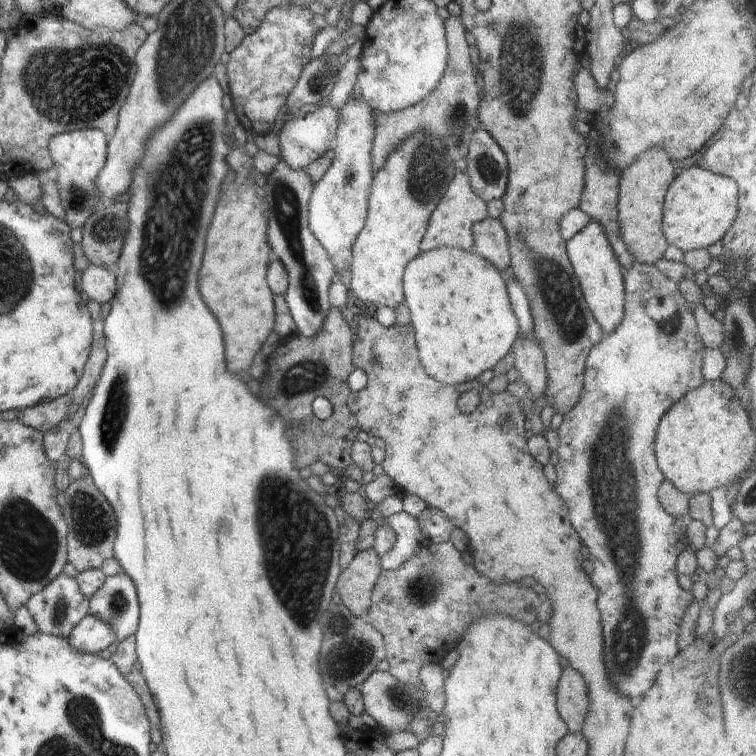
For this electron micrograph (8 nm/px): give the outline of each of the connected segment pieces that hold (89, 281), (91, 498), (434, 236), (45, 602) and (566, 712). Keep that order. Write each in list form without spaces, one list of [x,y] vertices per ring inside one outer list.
[[[90,263],[88,268],[83,270],[81,284],[83,292],[98,304],[102,305],[114,300],[117,286],[113,269]]]
[[[90,474],[80,480],[71,481],[64,491],[64,498],[66,504],[63,517],[68,526],[67,560],[78,572],[99,569],[104,560],[114,557],[116,514],[104,494],[96,488]]]
[[[466,169],[457,170],[448,185],[448,190],[442,196],[428,219],[426,232],[420,243],[421,252],[426,252],[438,247],[460,248],[471,251],[474,249],[474,236],[472,225],[488,217],[487,203],[474,192]]]
[[[63,572],[51,580],[40,592],[33,594],[25,606],[34,618],[38,632],[62,636],[67,639],[72,630],[78,626],[78,622],[89,613],[89,599],[80,592],[74,577]]]
[[[572,667],[563,668],[555,695],[560,718],[566,723],[570,734],[578,734],[590,706],[584,676]]]

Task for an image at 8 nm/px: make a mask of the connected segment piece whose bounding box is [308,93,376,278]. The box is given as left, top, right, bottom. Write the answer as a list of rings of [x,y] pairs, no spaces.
[[[354,93],[350,94],[348,102],[342,108],[338,109],[340,122],[338,122],[338,130],[335,134],[335,142],[333,143],[334,156],[332,157],[332,164],[330,164],[328,172],[314,185],[310,202],[308,202],[310,230],[320,240],[320,244],[328,252],[332,264],[336,266],[337,278],[340,277],[343,271],[349,268],[350,260],[352,260],[354,240],[360,234],[366,222],[366,216],[368,216],[368,197],[374,176],[372,174],[372,145],[374,134],[376,134],[375,112],[372,106],[368,106],[362,100],[362,96],[356,98]]]

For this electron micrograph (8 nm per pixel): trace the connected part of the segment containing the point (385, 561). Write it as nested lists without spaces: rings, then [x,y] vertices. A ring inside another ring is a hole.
[[[404,511],[387,517],[387,520],[396,533],[396,544],[380,557],[380,564],[384,570],[394,570],[408,562],[426,538],[422,536],[419,521]]]

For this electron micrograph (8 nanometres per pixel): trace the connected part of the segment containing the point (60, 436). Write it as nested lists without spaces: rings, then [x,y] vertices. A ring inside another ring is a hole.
[[[92,392],[88,394],[88,400],[84,400],[84,404],[80,404],[80,408],[72,414],[72,418],[62,422],[62,427],[58,432],[46,432],[43,443],[44,452],[48,455],[48,460],[56,464],[58,460],[62,460],[66,456],[66,450],[68,450],[66,446],[68,440],[70,440],[70,435],[78,429],[80,420],[84,416],[84,410],[91,396],[93,396]]]

